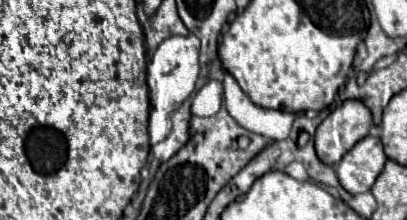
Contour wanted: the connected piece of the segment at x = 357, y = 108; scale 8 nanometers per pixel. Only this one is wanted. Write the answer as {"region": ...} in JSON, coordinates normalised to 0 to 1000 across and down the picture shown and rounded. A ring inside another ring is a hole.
{"region":[[[882,450],[848,459],[808,514],[774,605],[774,686],[789,741],[828,750],[877,641],[902,623],[912,568],[912,514]]]}

